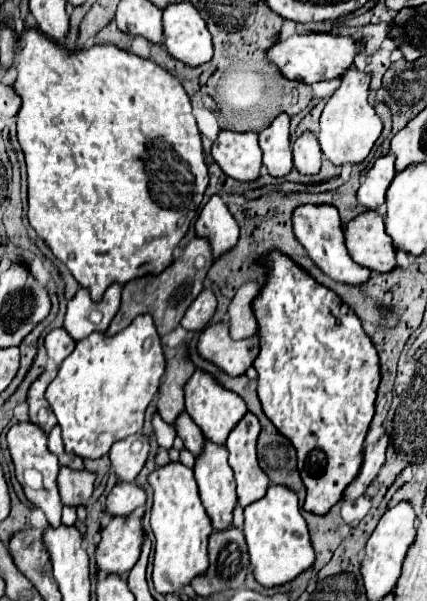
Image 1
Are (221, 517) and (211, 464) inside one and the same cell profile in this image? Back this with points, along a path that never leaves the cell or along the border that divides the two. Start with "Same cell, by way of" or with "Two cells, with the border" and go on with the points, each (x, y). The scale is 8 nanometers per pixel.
Same cell, by way of (226, 493)

